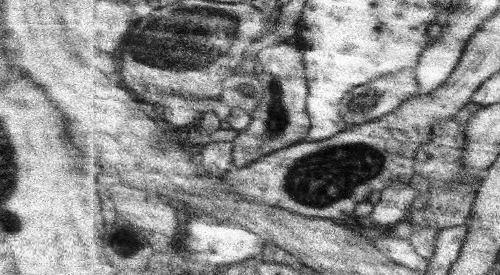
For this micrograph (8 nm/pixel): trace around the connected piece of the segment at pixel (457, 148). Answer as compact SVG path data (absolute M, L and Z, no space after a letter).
M456 119L445 120L435 126L433 141L426 144L417 156L417 178L425 178L432 185L426 209L411 211L410 218L426 228L452 228L463 225L473 216L481 179L468 181L463 161L467 147L467 123L460 125Z

